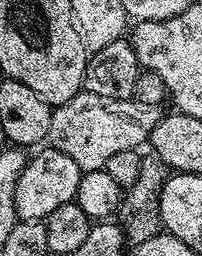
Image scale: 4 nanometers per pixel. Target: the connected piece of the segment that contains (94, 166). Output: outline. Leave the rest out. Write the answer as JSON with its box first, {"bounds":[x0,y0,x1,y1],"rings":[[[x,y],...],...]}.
{"bounds":[47,92,162,171],"rings":[[[87,92],[75,94],[66,104],[55,107],[50,116],[50,132],[47,141],[51,149],[66,152],[80,171],[102,170],[106,160],[118,152],[134,150],[151,139],[152,130],[162,117],[161,111],[132,98],[110,100],[106,96],[94,96]]]}

